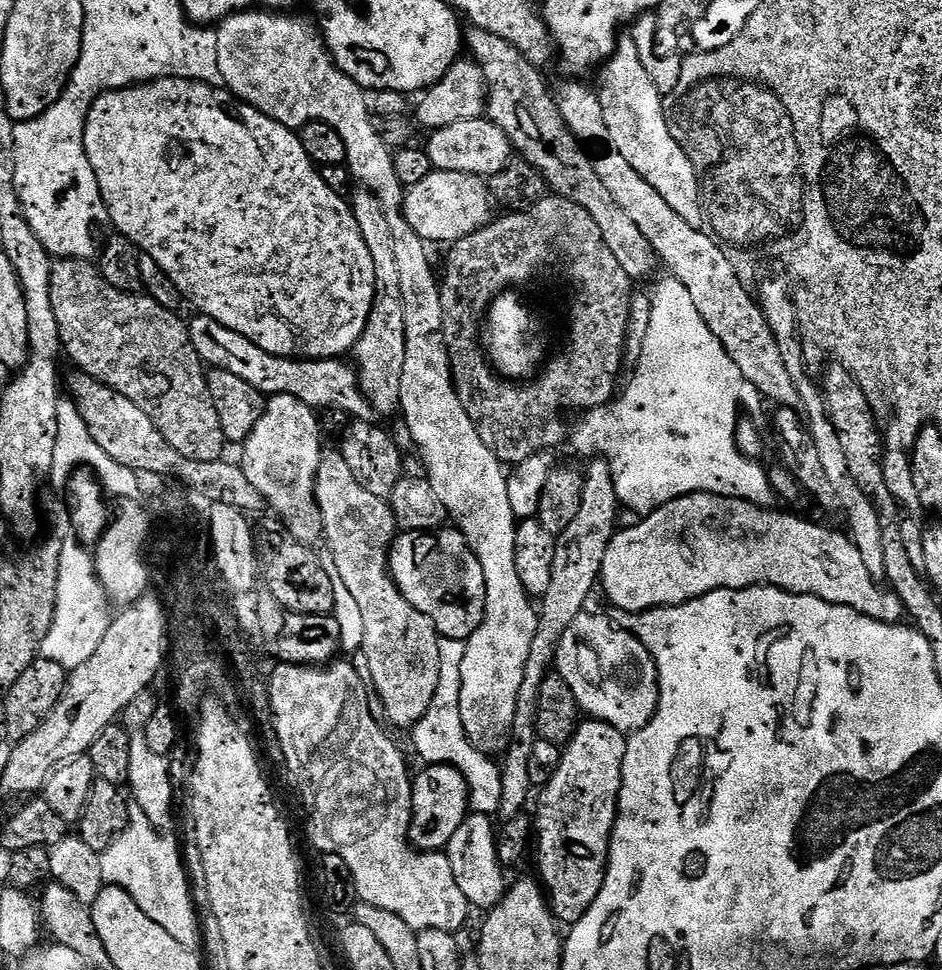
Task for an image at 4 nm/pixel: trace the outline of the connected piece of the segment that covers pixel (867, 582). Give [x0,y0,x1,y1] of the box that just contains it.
[599,492,905,624]

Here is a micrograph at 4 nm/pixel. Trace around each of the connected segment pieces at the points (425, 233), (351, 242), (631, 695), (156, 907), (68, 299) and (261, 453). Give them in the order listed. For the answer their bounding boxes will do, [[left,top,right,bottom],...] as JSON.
[[402,170,494,244],[84,78,376,360],[555,610,660,734],[100,807,200,949],[50,259,225,462],[238,396,324,545]]

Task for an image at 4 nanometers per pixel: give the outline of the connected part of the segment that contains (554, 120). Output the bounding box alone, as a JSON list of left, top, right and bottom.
[466,26,658,282]

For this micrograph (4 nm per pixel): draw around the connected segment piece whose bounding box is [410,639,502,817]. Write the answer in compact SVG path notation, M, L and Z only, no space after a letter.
M445 640L440 642L440 677L438 690L434 690L434 702L430 702L430 710L422 714L422 718L411 729L412 744L418 755L424 759L425 765L449 764L454 766L466 778L468 783L468 802L473 813L495 817L502 799L502 778L499 763L492 760L491 755L477 750L468 740L466 730L462 726L462 658L466 658L466 643L462 640Z

